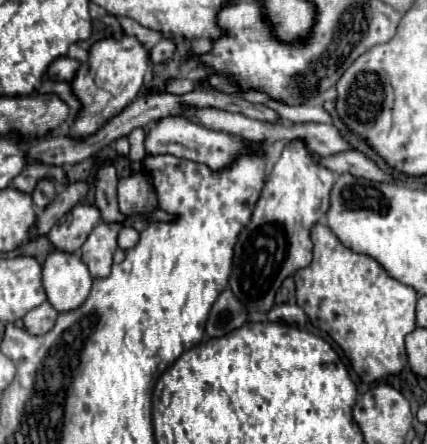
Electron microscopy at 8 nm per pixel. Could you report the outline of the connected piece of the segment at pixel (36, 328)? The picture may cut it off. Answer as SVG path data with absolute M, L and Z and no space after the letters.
M42 302L40 306L36 306L34 310L30 310L24 316L24 326L30 334L44 334L54 326L56 316L58 316L58 312L52 308L52 304Z

